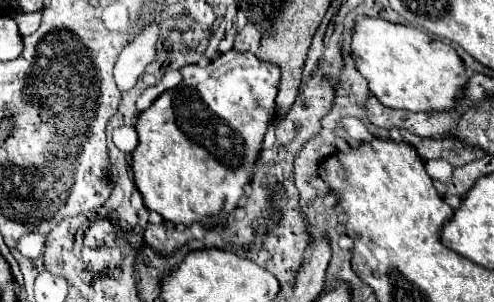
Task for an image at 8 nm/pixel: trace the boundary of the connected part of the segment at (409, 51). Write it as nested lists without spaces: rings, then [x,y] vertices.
[[[357,17],[351,39],[355,69],[367,79],[369,91],[385,105],[407,111],[445,111],[455,105],[457,91],[467,73],[457,51],[431,39],[417,27],[407,27],[375,17]]]

